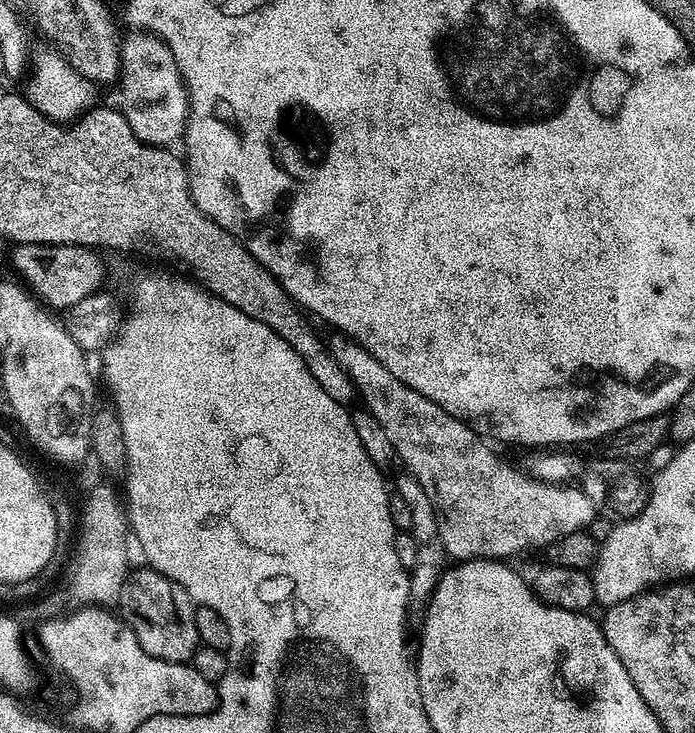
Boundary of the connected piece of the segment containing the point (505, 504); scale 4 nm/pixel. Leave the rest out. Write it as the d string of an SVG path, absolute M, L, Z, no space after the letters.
M332 334L336 336L327 337L326 347L330 355L334 358L334 362L338 362L338 366L342 366L342 370L352 381L353 389L362 399L363 407L374 414L374 418L378 418L378 423L382 425L382 430L386 430L387 436L390 438L390 446L399 461L404 462L403 467L407 471L412 472L414 478L422 484L423 490L426 490L426 495L433 503L433 508L436 511L437 520L437 537L439 544L444 549L445 553L453 561L463 562L466 560L499 560L507 561L507 556L520 556L523 552L532 552L535 548L551 549L562 538L566 538L568 534L575 532L583 532L589 527L589 524L598 515L598 506L592 501L591 496L587 491L580 490L578 492L572 486L559 486L557 483L536 482L522 476L516 469L511 468L500 457L496 456L496 452L491 443L485 437L481 436L471 424L463 424L458 418L454 418L450 414L446 414L446 410L442 410L442 406L438 406L434 402L430 402L430 398L426 398L422 394L418 394L418 390L410 390L410 386L406 386L406 382L402 382L398 378L394 378L394 374L390 374L390 370L386 370L386 366L382 366L382 362L378 362L378 358L374 358L374 354L370 354L370 350L363 348L357 340L351 340L350 337L343 334Z

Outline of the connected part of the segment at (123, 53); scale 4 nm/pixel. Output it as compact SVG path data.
M132 34L128 41L120 44L120 85L124 90L124 104L122 111L130 122L130 130L144 144L150 144L154 148L172 146L175 140L179 141L188 128L188 115L190 113L190 99L188 87L174 62L174 54L165 46L162 40L151 34Z

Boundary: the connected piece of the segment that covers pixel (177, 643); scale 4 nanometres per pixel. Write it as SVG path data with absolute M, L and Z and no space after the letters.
M141 566L129 571L126 582L120 591L118 612L123 620L132 627L142 650L154 658L162 658L166 662L186 664L200 647L198 626L194 626L196 608L190 594L182 590L170 578L166 578L158 570Z

